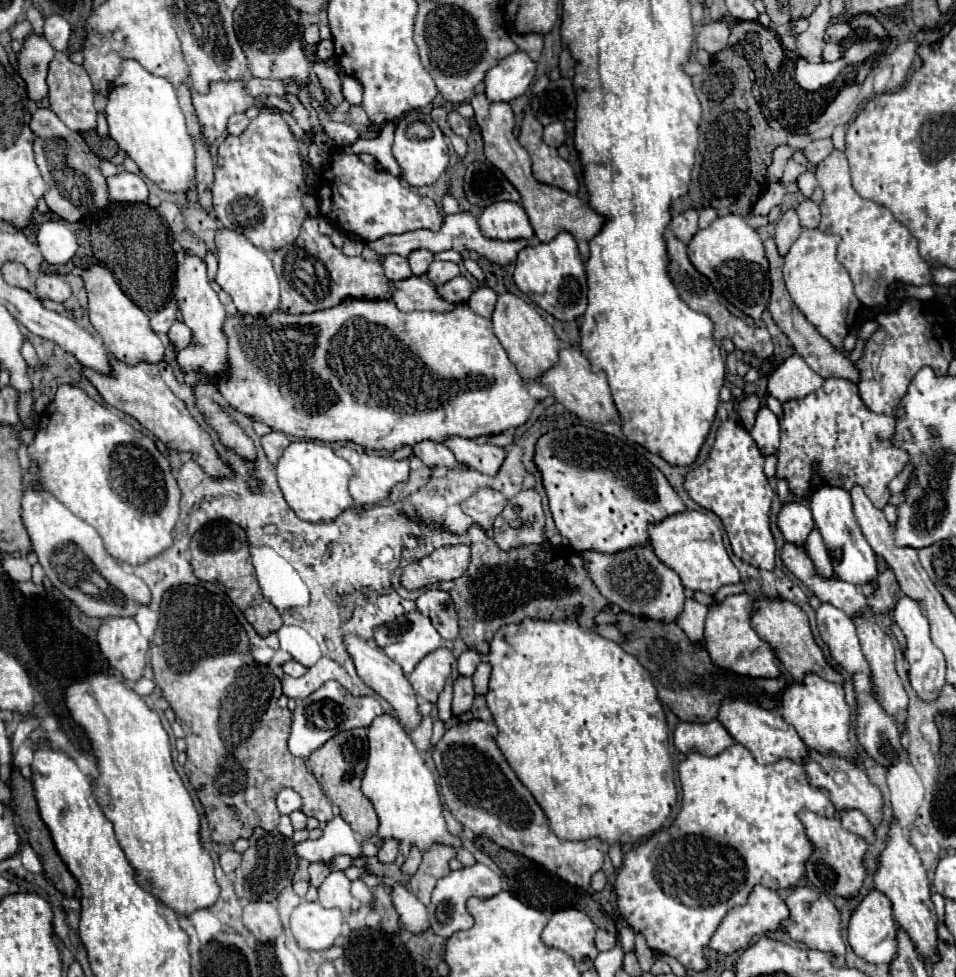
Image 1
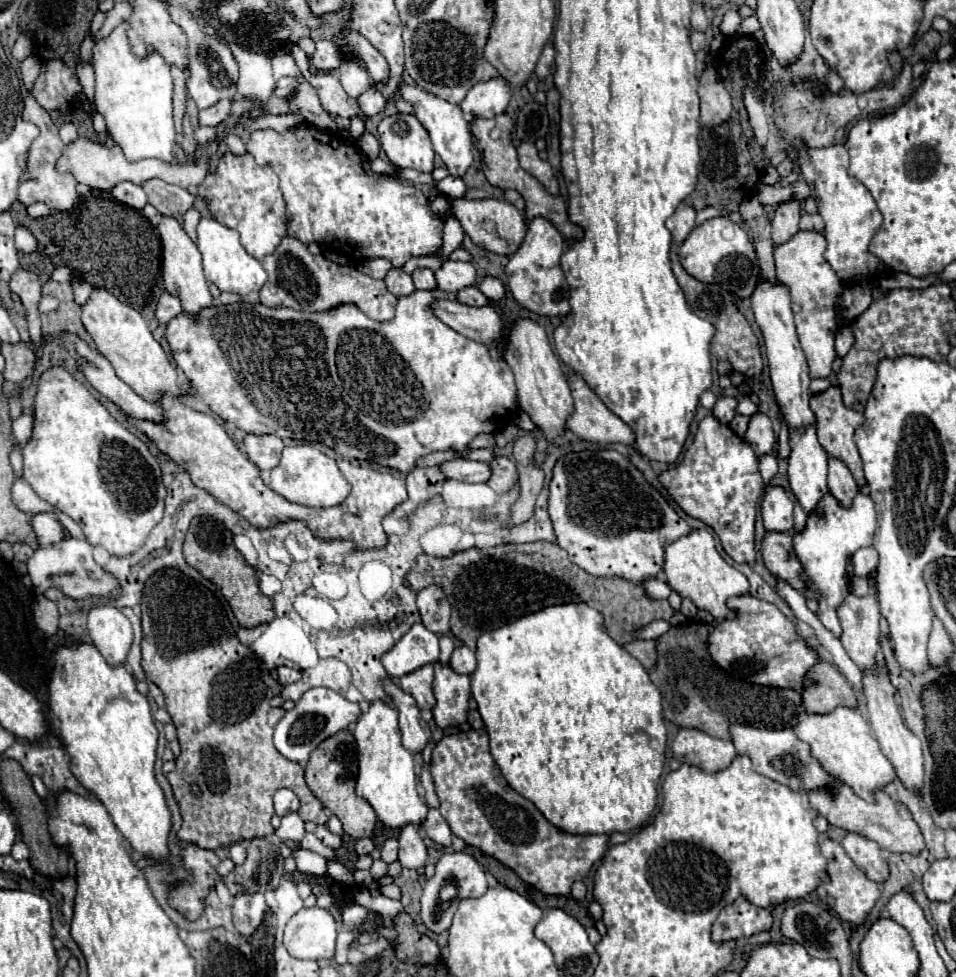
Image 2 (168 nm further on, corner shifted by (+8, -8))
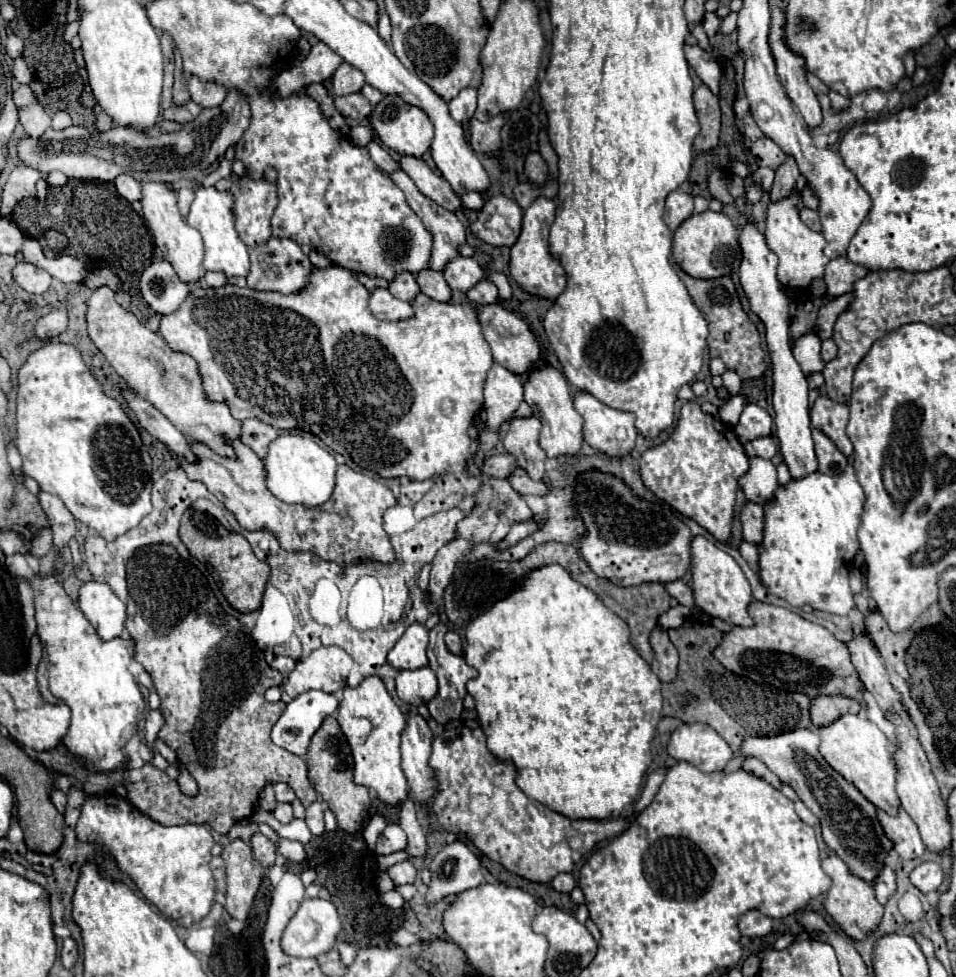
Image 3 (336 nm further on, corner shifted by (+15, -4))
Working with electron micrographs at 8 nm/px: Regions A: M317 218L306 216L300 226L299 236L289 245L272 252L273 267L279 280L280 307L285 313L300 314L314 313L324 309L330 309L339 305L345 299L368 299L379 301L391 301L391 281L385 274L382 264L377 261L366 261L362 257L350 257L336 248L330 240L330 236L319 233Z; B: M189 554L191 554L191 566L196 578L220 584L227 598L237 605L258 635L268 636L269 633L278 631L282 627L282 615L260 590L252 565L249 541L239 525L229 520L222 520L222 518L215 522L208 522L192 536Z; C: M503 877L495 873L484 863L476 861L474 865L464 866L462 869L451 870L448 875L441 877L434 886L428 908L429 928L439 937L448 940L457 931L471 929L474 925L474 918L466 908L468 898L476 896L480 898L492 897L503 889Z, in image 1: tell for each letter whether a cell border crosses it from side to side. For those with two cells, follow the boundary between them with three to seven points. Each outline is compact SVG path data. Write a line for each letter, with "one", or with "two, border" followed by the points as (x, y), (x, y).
A: one
B: one
C: one

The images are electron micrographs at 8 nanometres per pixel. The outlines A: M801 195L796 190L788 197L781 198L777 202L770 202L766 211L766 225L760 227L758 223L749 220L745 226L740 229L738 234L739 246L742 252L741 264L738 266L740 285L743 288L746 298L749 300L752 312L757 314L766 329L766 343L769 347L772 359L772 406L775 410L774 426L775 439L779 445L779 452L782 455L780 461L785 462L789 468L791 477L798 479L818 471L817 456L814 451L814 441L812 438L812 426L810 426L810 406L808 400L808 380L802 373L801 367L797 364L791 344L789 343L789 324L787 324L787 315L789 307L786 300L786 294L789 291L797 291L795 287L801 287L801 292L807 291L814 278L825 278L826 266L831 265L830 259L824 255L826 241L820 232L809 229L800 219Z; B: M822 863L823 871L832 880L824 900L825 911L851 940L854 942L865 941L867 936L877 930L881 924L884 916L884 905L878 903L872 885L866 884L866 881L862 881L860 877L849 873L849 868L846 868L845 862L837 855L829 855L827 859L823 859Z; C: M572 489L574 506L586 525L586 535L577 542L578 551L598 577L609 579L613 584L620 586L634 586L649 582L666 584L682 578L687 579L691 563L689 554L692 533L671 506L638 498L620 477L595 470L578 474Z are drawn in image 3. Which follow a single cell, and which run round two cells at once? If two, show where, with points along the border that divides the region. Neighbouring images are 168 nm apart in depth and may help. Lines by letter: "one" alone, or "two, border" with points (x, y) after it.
A: two, border (763, 228), (766, 244), (777, 257), (776, 279), (788, 291)
B: one
C: one

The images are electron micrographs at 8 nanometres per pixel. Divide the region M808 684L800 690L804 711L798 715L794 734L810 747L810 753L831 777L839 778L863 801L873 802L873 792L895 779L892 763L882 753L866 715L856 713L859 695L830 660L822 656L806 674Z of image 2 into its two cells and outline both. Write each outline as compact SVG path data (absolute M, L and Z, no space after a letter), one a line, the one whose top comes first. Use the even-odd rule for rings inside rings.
M819 657L804 677L808 684L803 686L800 692L805 712L824 714L838 706L858 707L856 698L859 701L859 695L826 657Z
M838 706L830 713L818 714L801 712L798 715L797 721L793 727L794 734L800 741L806 743L810 747L810 753L822 769L829 773L831 777L839 778L844 784L854 790L855 795L863 801L873 802L873 792L881 790L885 785L895 779L895 770L892 763L882 753L878 740L873 733L871 726L866 718L866 715L856 713L858 707Z

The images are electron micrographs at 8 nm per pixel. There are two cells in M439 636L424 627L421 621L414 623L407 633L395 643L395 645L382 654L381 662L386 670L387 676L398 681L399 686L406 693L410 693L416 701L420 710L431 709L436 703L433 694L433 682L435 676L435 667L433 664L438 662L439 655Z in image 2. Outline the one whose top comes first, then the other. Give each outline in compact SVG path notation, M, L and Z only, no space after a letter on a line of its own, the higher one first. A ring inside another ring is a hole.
M421 621L414 623L395 645L382 654L381 662L387 676L395 681L426 664L436 664L439 655L439 636L424 627Z
M426 664L416 669L416 671L400 677L398 684L402 690L414 697L420 710L432 710L436 703L432 689L434 676L435 667L433 664Z

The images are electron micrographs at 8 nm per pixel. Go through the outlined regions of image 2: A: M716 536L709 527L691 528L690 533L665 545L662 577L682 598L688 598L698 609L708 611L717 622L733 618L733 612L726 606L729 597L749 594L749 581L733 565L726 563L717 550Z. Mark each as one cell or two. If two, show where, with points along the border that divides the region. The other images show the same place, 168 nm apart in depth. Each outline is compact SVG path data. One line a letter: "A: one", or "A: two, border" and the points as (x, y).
A: one

